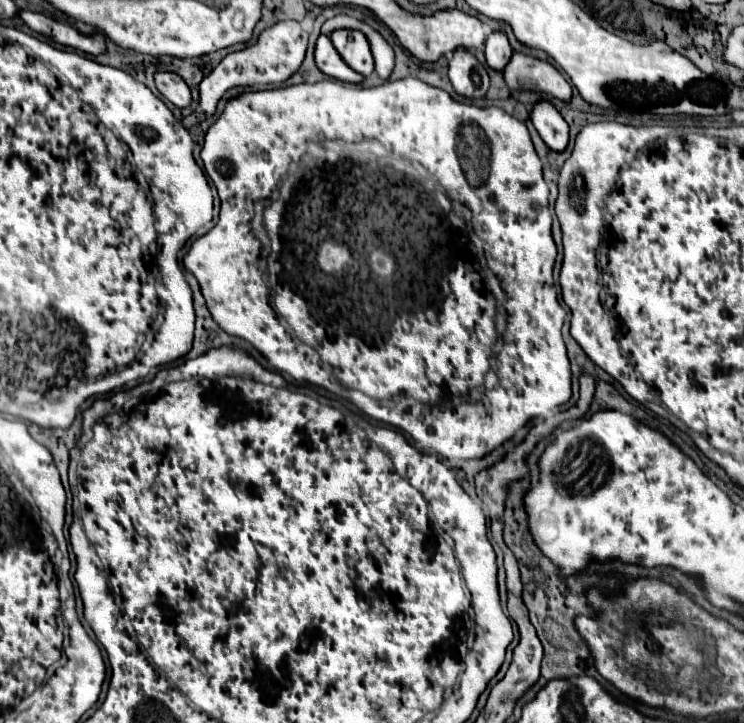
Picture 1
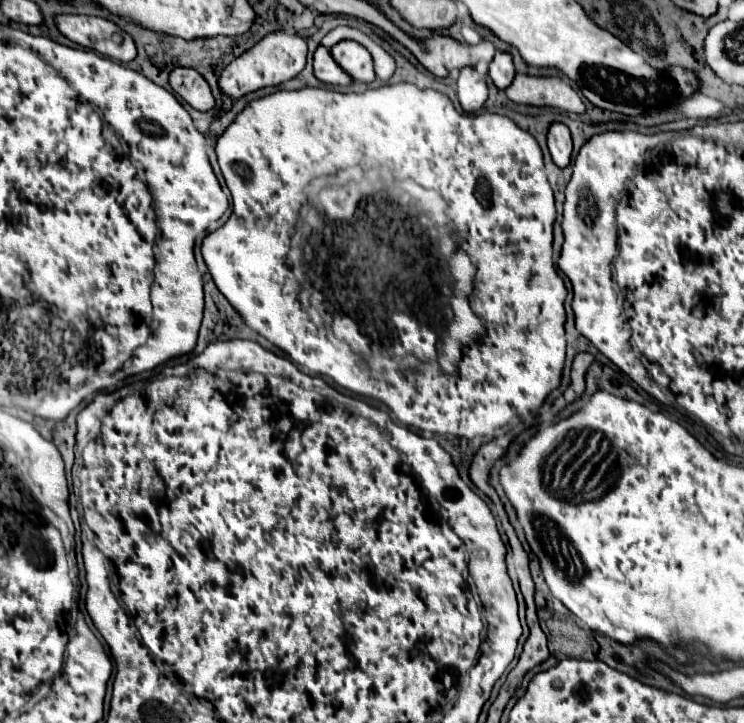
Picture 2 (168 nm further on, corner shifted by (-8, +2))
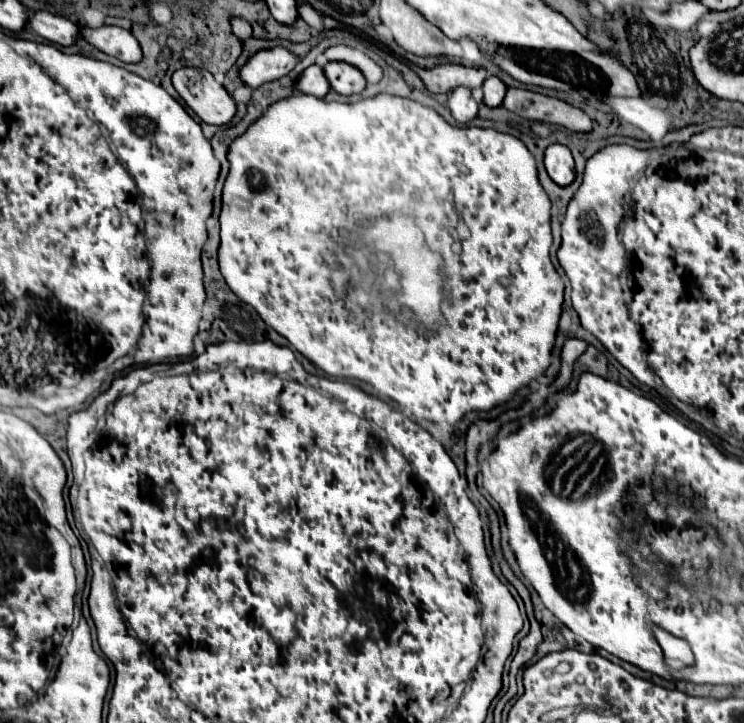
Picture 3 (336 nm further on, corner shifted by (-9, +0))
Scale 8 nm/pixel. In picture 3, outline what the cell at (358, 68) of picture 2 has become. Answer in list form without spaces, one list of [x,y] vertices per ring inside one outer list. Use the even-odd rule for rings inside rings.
[[[329,61],[325,67],[325,75],[331,83],[331,89],[341,93],[341,95],[353,95],[353,93],[361,93],[367,85],[365,75],[361,75],[361,71],[349,63],[343,61]]]

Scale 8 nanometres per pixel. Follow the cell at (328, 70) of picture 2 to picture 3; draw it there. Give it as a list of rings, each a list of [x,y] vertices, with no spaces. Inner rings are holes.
[[[311,65],[307,67],[299,79],[297,79],[297,89],[315,97],[325,97],[329,93],[329,79],[325,77],[325,71],[321,65]]]

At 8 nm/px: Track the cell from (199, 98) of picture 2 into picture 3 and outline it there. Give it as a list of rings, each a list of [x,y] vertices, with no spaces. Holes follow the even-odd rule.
[[[183,67],[173,73],[173,87],[205,123],[225,125],[235,115],[235,101],[207,71]]]

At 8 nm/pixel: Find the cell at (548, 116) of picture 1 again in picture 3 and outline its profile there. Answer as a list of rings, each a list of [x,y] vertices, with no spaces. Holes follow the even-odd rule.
[[[549,145],[545,149],[545,167],[549,177],[561,187],[569,185],[575,179],[575,163],[571,157],[571,151],[565,145]]]

